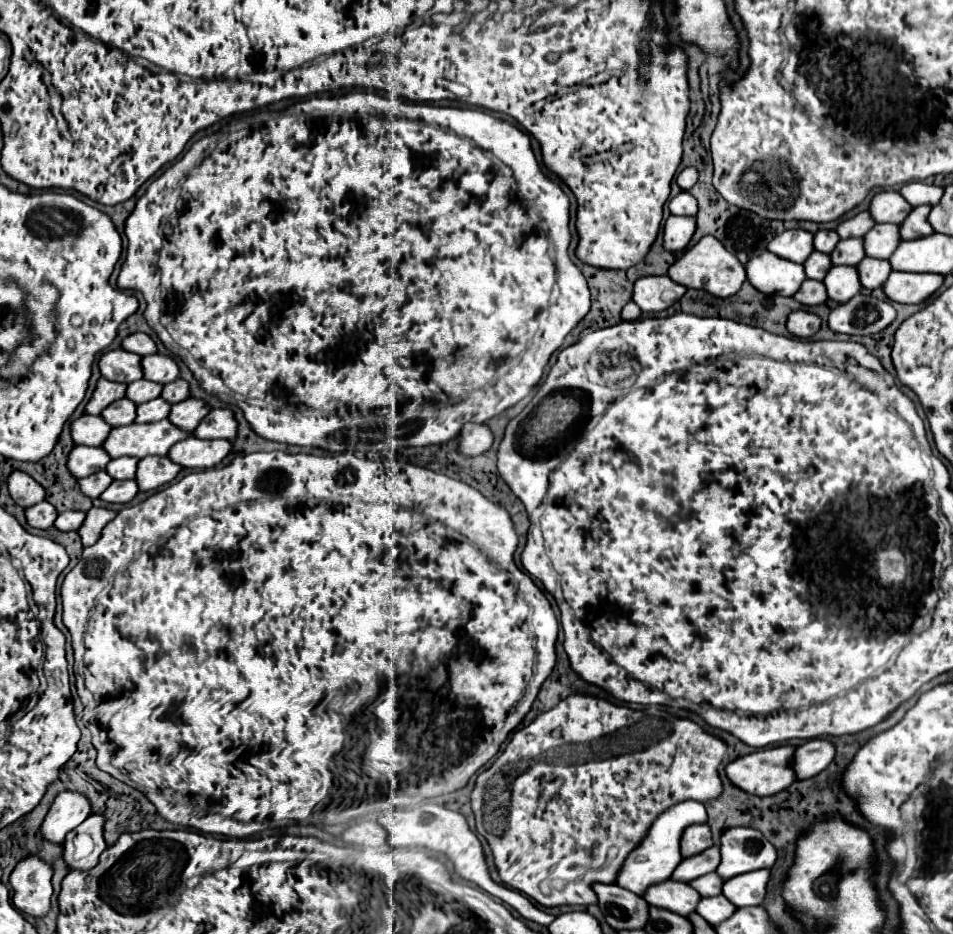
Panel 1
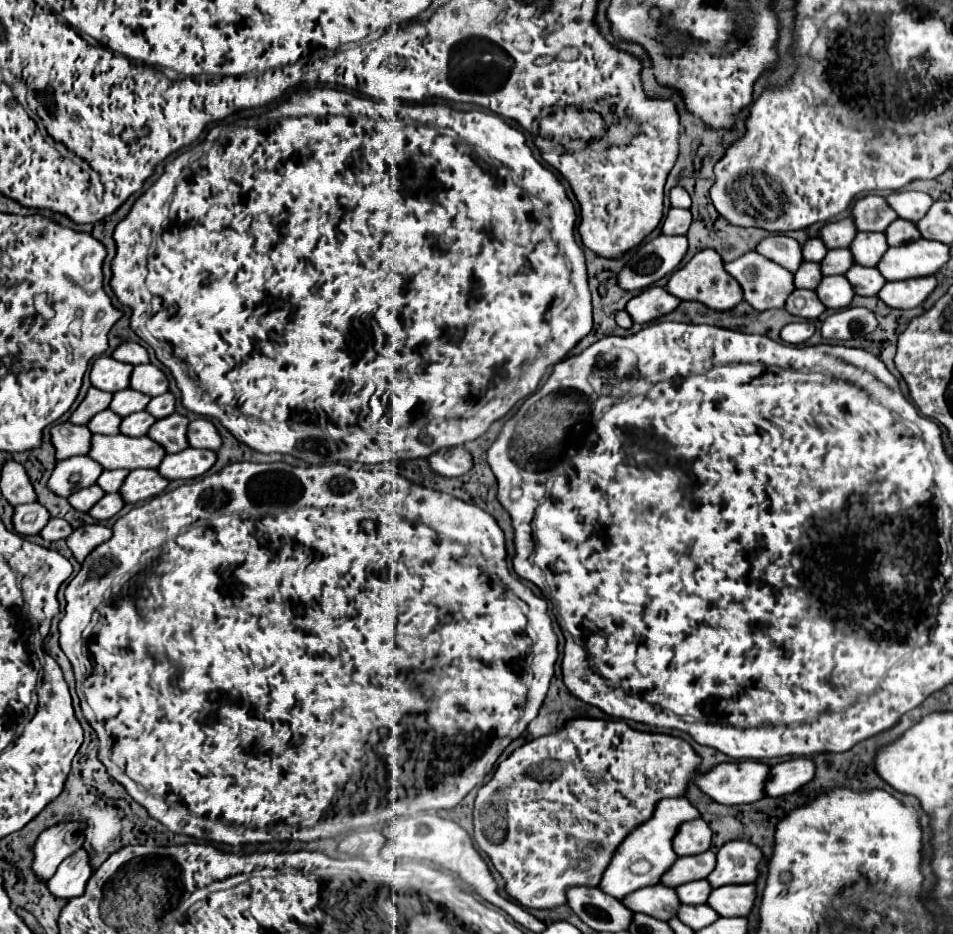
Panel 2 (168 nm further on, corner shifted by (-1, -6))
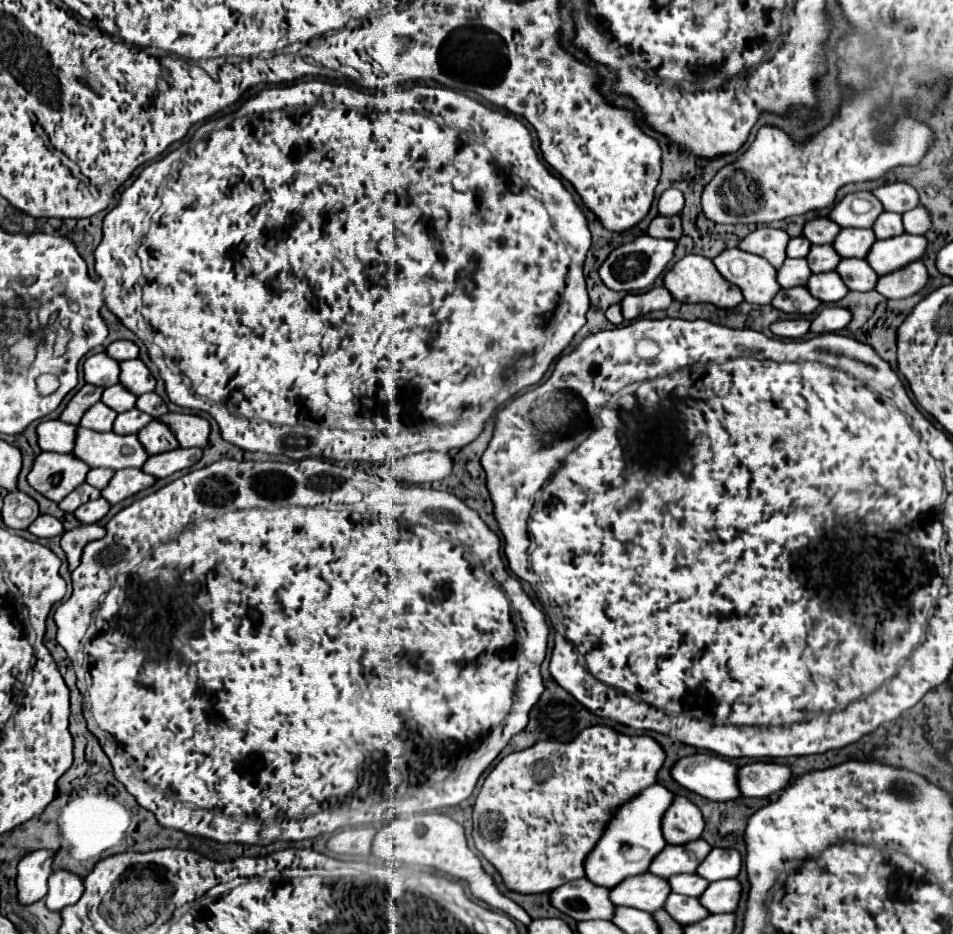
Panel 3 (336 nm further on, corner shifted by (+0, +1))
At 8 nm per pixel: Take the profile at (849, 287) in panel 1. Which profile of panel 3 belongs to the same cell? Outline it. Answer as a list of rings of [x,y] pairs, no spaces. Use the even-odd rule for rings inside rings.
[[[835,270],[823,272],[823,274],[813,274],[807,282],[807,290],[825,304],[839,302],[849,292],[849,288],[843,284],[841,276]]]

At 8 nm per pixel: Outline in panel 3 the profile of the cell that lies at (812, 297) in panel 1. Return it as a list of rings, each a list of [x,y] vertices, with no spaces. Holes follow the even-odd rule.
[[[803,286],[779,290],[779,294],[773,298],[773,306],[787,312],[787,314],[813,314],[819,310],[821,302],[811,296],[811,292]]]

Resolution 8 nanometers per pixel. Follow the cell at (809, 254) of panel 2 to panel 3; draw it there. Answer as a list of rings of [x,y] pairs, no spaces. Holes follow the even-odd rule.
[[[797,236],[797,238],[789,240],[787,256],[789,258],[805,258],[809,254],[809,250],[811,250],[811,242],[805,236]]]

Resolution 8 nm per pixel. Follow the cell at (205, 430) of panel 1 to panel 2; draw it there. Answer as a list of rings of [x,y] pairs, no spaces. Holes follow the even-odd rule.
[[[194,419],[188,425],[188,445],[196,449],[210,449],[218,451],[222,445],[222,439],[216,431],[216,427],[208,419]]]

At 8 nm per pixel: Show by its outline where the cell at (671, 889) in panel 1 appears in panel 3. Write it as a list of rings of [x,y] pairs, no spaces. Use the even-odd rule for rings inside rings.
[[[647,872],[643,876],[629,878],[611,890],[611,902],[615,906],[631,906],[645,912],[657,912],[663,908],[671,886],[667,880]]]

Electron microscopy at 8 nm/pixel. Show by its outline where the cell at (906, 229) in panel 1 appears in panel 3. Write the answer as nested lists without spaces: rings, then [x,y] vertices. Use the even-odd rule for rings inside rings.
[[[883,212],[875,226],[873,226],[873,232],[879,240],[885,240],[885,238],[893,238],[893,236],[899,236],[905,232],[903,228],[903,222],[901,222],[901,216],[899,214],[893,214],[893,212]]]

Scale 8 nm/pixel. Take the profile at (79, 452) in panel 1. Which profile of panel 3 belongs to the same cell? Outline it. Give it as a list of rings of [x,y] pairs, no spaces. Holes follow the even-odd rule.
[[[41,452],[31,468],[27,482],[53,502],[61,502],[69,492],[85,482],[91,468],[75,454]]]

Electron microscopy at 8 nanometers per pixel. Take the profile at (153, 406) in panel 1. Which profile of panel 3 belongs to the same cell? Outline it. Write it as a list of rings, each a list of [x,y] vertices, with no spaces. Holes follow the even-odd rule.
[[[137,408],[117,414],[117,420],[113,424],[113,432],[117,434],[137,434],[145,424],[149,424],[153,418]]]

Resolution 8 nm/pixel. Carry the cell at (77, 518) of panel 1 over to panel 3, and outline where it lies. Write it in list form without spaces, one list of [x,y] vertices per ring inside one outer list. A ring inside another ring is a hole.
[[[41,514],[27,530],[29,530],[31,534],[35,534],[37,538],[53,538],[53,536],[63,534],[63,524],[61,524],[55,516]]]

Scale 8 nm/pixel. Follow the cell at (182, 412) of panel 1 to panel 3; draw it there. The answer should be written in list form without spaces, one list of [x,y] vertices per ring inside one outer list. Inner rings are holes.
[[[151,420],[143,430],[139,430],[137,438],[139,438],[139,442],[143,442],[145,450],[147,450],[151,456],[179,448],[179,442],[177,442],[175,434],[173,434],[171,428],[169,428],[165,422],[161,422],[161,420]]]

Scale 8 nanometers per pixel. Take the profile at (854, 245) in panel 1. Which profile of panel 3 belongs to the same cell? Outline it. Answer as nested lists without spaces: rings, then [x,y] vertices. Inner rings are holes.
[[[831,244],[811,246],[811,252],[807,256],[807,262],[809,262],[809,268],[815,274],[819,274],[819,272],[831,272],[841,262],[841,256],[835,252],[835,248]]]

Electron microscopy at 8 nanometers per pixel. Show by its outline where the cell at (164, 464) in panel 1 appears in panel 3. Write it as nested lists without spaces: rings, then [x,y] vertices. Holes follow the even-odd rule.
[[[123,468],[119,472],[115,472],[115,476],[111,478],[111,482],[107,484],[107,488],[101,492],[103,498],[109,498],[111,504],[117,504],[129,496],[139,494],[141,490],[147,490],[155,484],[157,478],[153,478],[151,474],[145,474],[143,470],[135,470],[135,468]]]

